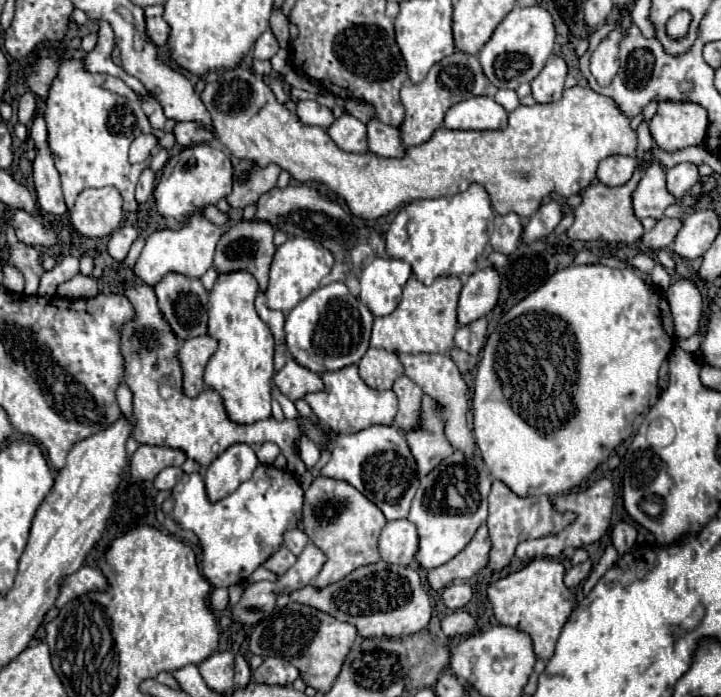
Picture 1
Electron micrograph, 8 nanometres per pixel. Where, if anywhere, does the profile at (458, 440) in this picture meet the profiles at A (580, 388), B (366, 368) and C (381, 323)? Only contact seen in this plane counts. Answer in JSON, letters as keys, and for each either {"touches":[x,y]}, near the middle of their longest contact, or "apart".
{"A":{"touches":[475,439]},"B":{"touches":[400,363]},"C":{"touches":[422,353]}}

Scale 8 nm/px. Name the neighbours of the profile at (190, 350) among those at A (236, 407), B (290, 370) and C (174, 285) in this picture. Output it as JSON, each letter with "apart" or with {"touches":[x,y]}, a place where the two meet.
{"A":{"touches":[209,358]},"B":"apart","C":{"touches":[192,337]}}

